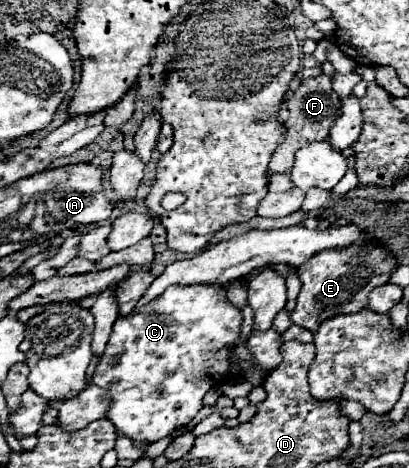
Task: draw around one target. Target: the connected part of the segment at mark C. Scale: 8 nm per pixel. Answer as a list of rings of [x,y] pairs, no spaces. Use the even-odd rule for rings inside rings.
[[[196,284],[196,286],[168,286],[162,296],[154,298],[154,302],[148,302],[146,306],[142,306],[140,310],[134,310],[132,314],[118,316],[118,320],[114,322],[110,340],[106,344],[106,350],[104,350],[104,354],[102,354],[102,358],[100,358],[100,362],[98,362],[96,370],[94,370],[94,376],[90,380],[92,384],[96,384],[100,388],[106,388],[112,394],[112,404],[108,408],[108,412],[106,412],[106,418],[116,426],[116,432],[120,436],[126,436],[126,438],[134,440],[134,442],[148,442],[148,444],[152,444],[152,442],[158,442],[160,438],[168,436],[176,428],[186,426],[198,414],[198,410],[202,408],[202,398],[206,396],[206,392],[210,388],[214,388],[214,384],[220,378],[224,378],[224,374],[228,370],[224,366],[230,366],[230,370],[232,370],[232,364],[236,360],[234,348],[236,348],[238,340],[240,340],[240,328],[242,328],[242,312],[240,312],[240,308],[236,308],[234,304],[230,304],[230,300],[226,298],[226,288],[224,286],[206,286],[206,284]]]

